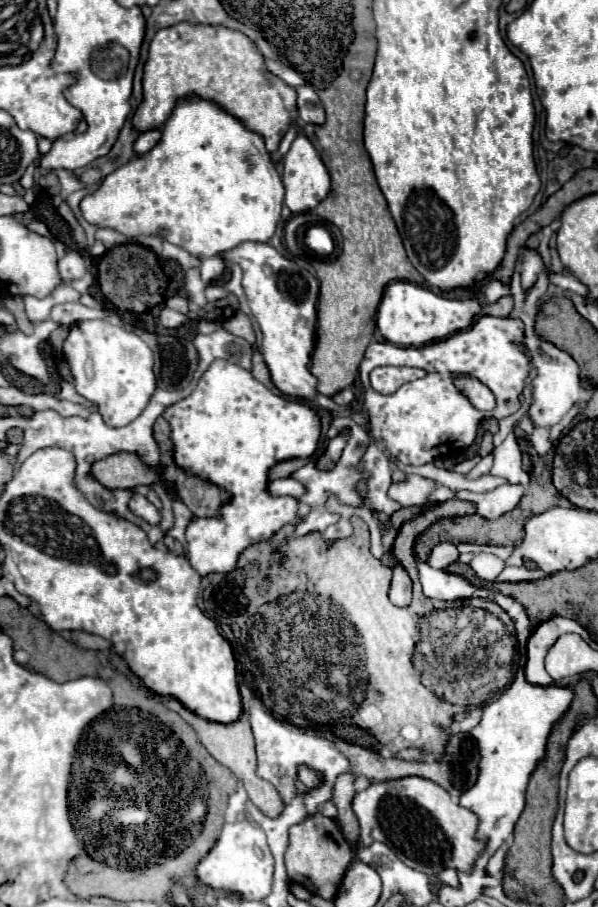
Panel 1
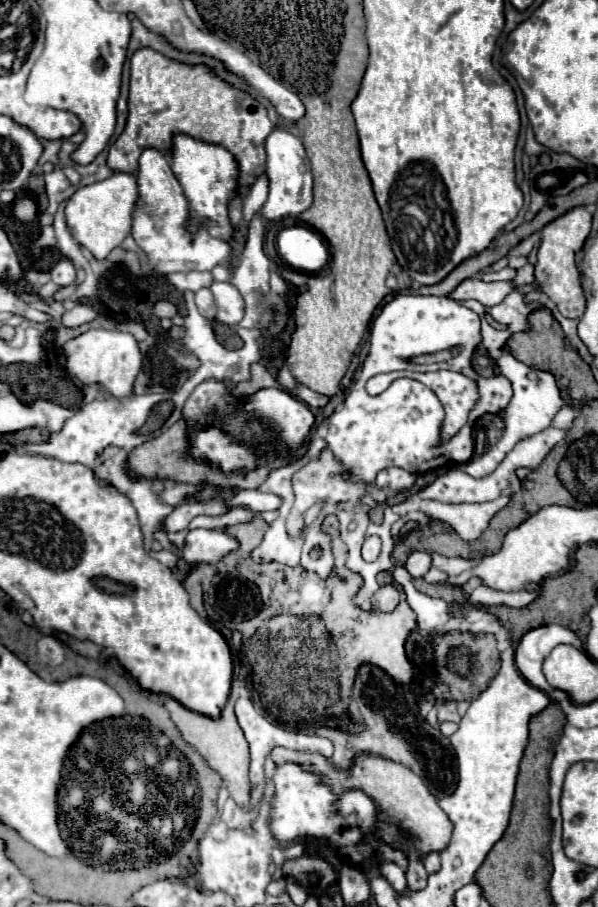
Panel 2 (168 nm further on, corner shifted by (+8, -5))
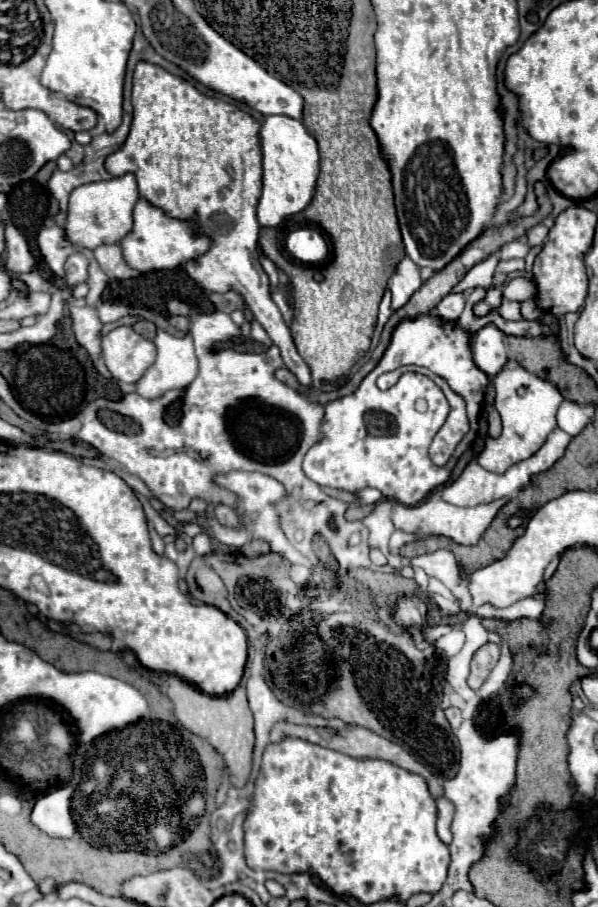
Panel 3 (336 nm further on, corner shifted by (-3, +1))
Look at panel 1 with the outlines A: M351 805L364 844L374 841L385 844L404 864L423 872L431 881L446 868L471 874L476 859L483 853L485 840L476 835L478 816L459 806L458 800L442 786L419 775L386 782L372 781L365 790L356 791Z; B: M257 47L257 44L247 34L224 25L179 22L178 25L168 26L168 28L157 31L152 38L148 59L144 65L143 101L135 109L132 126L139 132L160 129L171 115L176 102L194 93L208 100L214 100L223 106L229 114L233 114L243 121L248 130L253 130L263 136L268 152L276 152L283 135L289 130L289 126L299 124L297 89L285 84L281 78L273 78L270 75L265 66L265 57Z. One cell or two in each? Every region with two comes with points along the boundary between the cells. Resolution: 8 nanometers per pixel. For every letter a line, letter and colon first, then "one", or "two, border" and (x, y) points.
A: one
B: one

